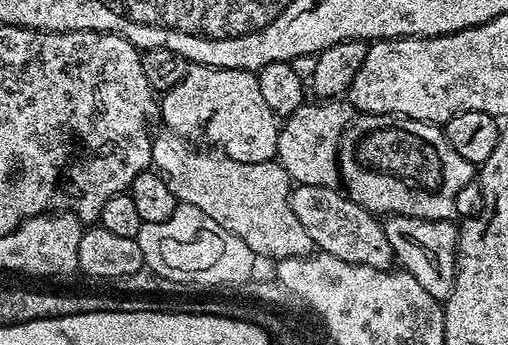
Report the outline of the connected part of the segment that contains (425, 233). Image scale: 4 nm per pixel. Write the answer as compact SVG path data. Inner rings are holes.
M386 216L383 221L385 234L393 248L393 256L404 272L419 279L420 285L436 299L444 303L453 290L457 274L458 226L452 220L428 221L414 217Z

